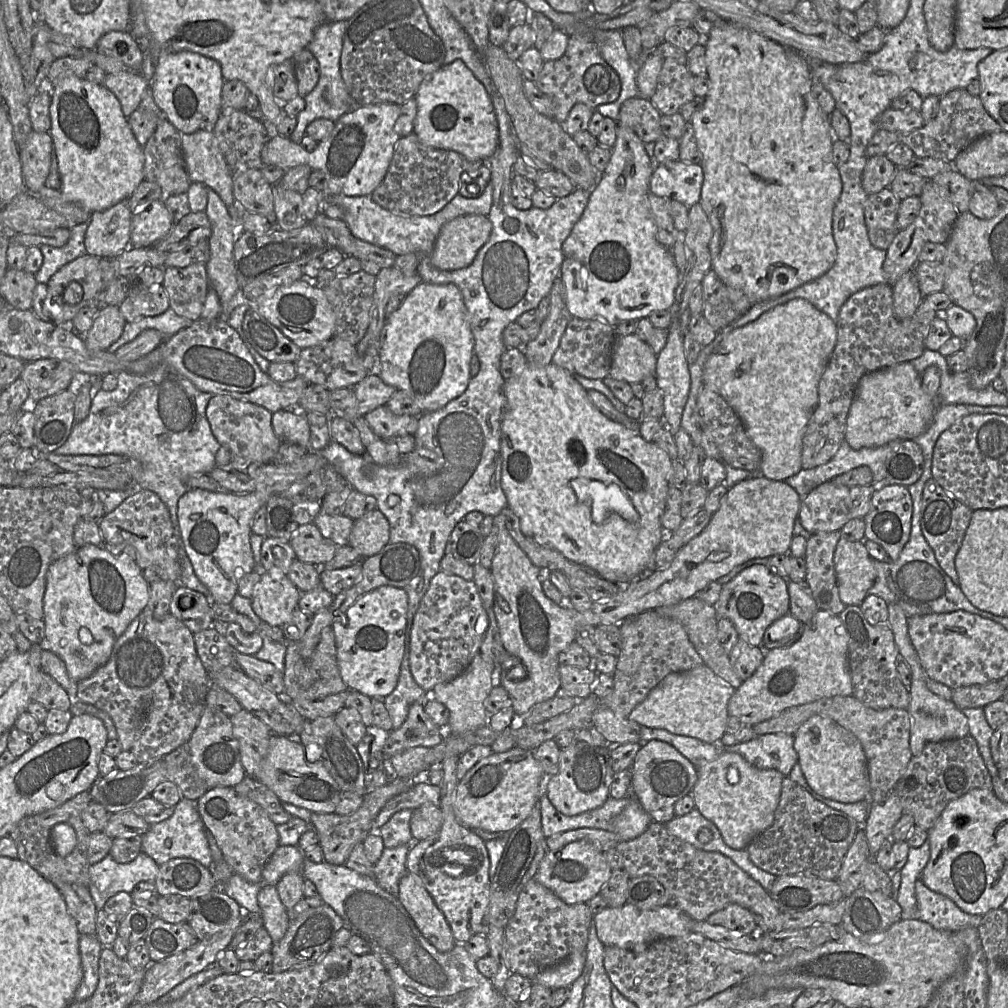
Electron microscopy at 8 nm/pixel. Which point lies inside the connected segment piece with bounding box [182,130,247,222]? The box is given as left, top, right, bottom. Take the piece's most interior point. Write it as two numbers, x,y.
205,163

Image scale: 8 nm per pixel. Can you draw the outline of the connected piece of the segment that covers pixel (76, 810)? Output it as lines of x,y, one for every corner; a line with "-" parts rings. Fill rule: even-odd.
89,790
77,794
62,805
39,814
29,815
20,820
15,829
9,834
17,845
18,859
27,862
40,875
54,884
79,884
88,887
89,868
87,851
90,832
82,821
83,810
92,802
-
58,823
67,823
73,827
77,836
74,850
65,857
59,856
51,842
51,830

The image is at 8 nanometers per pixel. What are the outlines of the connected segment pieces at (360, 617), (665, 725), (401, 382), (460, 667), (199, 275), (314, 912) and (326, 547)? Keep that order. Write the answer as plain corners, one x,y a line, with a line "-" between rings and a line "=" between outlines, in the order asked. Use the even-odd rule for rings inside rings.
383,585
362,595
332,624
340,675
349,689
383,699
396,687
404,655
408,595
403,588
=
702,664
691,670
668,674
628,715
641,726
665,729
676,735
718,742
726,733
728,702
736,689
=
422,281
386,319
380,335
378,375
386,384
408,393
422,413
433,412
465,392
471,378
469,366
473,353
474,337
460,289
452,283
431,284
=
439,571
420,601
411,629
409,665
417,684
426,691
462,674
480,653
489,621
475,582
=
206,264
186,267
165,267
164,281
170,307
177,315
196,321
200,319
209,287
=
322,903
289,920
284,937
273,943
273,973
306,968
319,961
332,947
336,933
343,928
342,918
328,904
=
313,522
299,525
289,543
296,559
317,567
330,561
338,548
332,540
323,537

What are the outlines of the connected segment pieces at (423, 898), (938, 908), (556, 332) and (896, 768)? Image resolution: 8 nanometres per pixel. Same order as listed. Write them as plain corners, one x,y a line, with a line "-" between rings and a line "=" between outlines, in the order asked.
407,872
399,882
398,899
421,934
440,952
449,952
458,943
451,927
422,880
=
919,877
915,883
917,898
913,919
929,923
937,930
957,932
965,928
978,928
982,917
963,912
950,898
930,890
=
557,277
550,292
548,316
542,323
538,336
522,348
527,362
536,366
552,363
552,357
572,318
566,305
565,286
562,279
=
854,696
825,697
786,709
775,717
753,725
752,729
757,735
783,732
794,736
799,727
814,715
830,717
859,739
868,761
869,807
872,803
882,802
895,788
913,757
910,750
911,715
908,709
876,710
866,706

